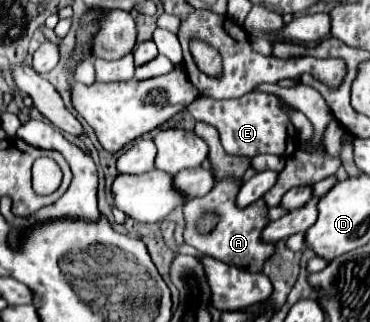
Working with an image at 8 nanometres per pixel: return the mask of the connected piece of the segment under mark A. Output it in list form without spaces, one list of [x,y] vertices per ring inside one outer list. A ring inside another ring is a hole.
[[[221,180],[207,195],[189,200],[183,208],[185,240],[193,248],[201,250],[203,254],[207,254],[215,260],[221,260],[225,264],[231,264],[231,266],[237,266],[237,268],[243,268],[249,272],[259,272],[263,268],[263,262],[273,254],[273,244],[261,244],[261,228],[263,228],[263,224],[267,224],[267,216],[265,216],[267,206],[257,200],[257,204],[249,204],[249,208],[239,210],[235,206],[235,194],[239,192],[239,186],[241,186],[241,182],[233,184],[233,180]],[[215,210],[221,216],[219,226],[211,234],[205,234],[205,236],[197,234],[195,229],[201,216],[207,211],[215,212]]]

